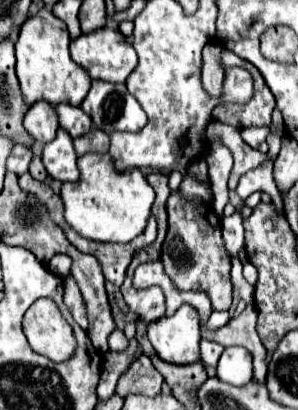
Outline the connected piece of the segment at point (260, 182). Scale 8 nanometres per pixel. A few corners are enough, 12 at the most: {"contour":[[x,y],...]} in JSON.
{"contour":[[272,165],[240,177],[236,193],[242,201],[254,191],[268,193],[272,205],[282,207],[280,191],[272,179]]}

